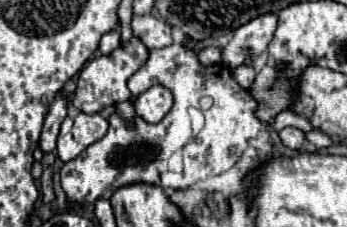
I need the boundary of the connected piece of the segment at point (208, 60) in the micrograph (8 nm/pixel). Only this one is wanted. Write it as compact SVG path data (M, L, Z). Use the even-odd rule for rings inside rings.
M215 45L208 46L204 48L199 54L198 59L202 65L213 65L221 64L221 50Z

